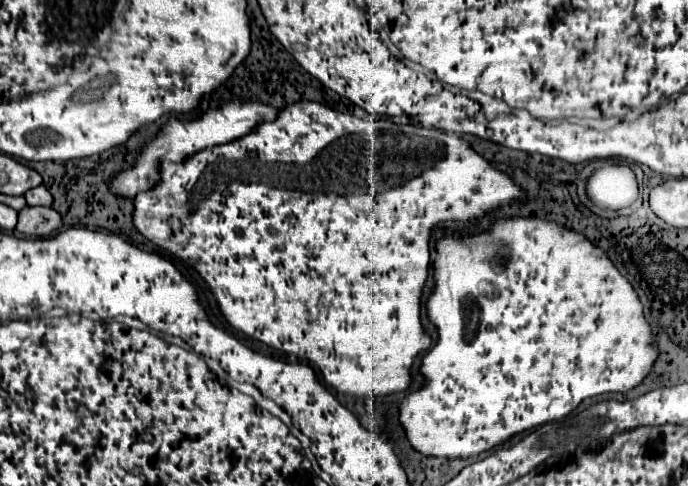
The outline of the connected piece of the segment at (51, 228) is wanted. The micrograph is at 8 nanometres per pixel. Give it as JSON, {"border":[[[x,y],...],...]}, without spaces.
{"border":[[[24,207],[18,213],[16,231],[32,237],[50,237],[62,225],[62,215],[52,207]]]}

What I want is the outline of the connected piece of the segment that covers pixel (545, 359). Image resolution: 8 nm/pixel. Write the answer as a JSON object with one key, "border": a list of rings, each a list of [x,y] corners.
{"border":[[[496,219],[494,227],[486,233],[482,233],[482,235],[458,237],[458,235],[442,235],[440,233],[438,245],[435,244],[436,237],[435,232],[433,232],[430,240],[431,261],[428,279],[424,286],[420,307],[421,321],[427,330],[426,332],[434,334],[434,331],[437,331],[432,323],[438,327],[438,343],[426,353],[426,357],[422,359],[422,367],[420,367],[420,354],[412,365],[412,382],[422,384],[422,386],[426,382],[426,387],[420,389],[420,391],[410,393],[408,397],[404,397],[402,405],[400,405],[400,423],[404,425],[408,441],[412,443],[412,447],[416,451],[420,451],[424,455],[438,455],[438,457],[478,455],[486,449],[492,449],[492,447],[504,443],[514,433],[522,433],[522,431],[534,429],[542,423],[562,419],[574,407],[578,407],[578,403],[586,397],[594,397],[594,395],[600,395],[600,393],[624,393],[624,391],[640,385],[640,381],[650,373],[650,367],[654,363],[654,359],[658,357],[658,349],[652,347],[652,333],[650,333],[650,325],[646,323],[646,319],[642,315],[640,299],[634,293],[632,285],[616,271],[612,261],[608,261],[608,255],[602,249],[594,247],[582,235],[578,235],[574,231],[568,231],[568,229],[560,227],[558,223],[544,221],[544,219]]]}

